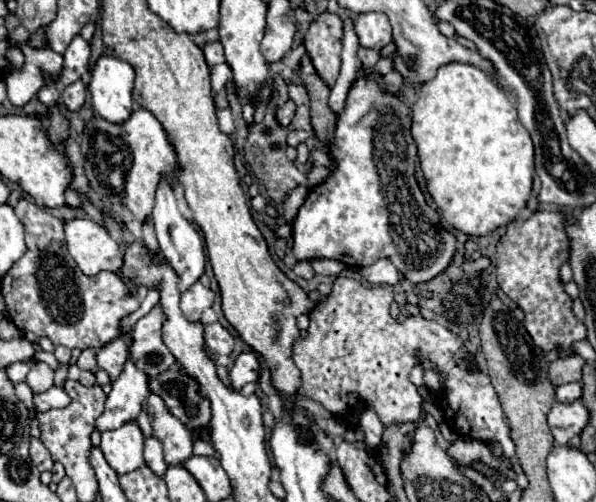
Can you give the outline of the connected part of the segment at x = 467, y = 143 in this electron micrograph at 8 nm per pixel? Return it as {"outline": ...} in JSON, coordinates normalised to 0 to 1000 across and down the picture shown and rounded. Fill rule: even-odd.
{"outline":[[[757,124],[740,131],[723,163],[710,167],[693,211],[690,271],[700,287],[700,311],[720,386],[743,438],[770,462],[784,470],[817,470],[837,450],[861,442],[891,394],[894,283],[888,259],[871,243],[867,215],[854,203],[844,175],[800,131]]]}

